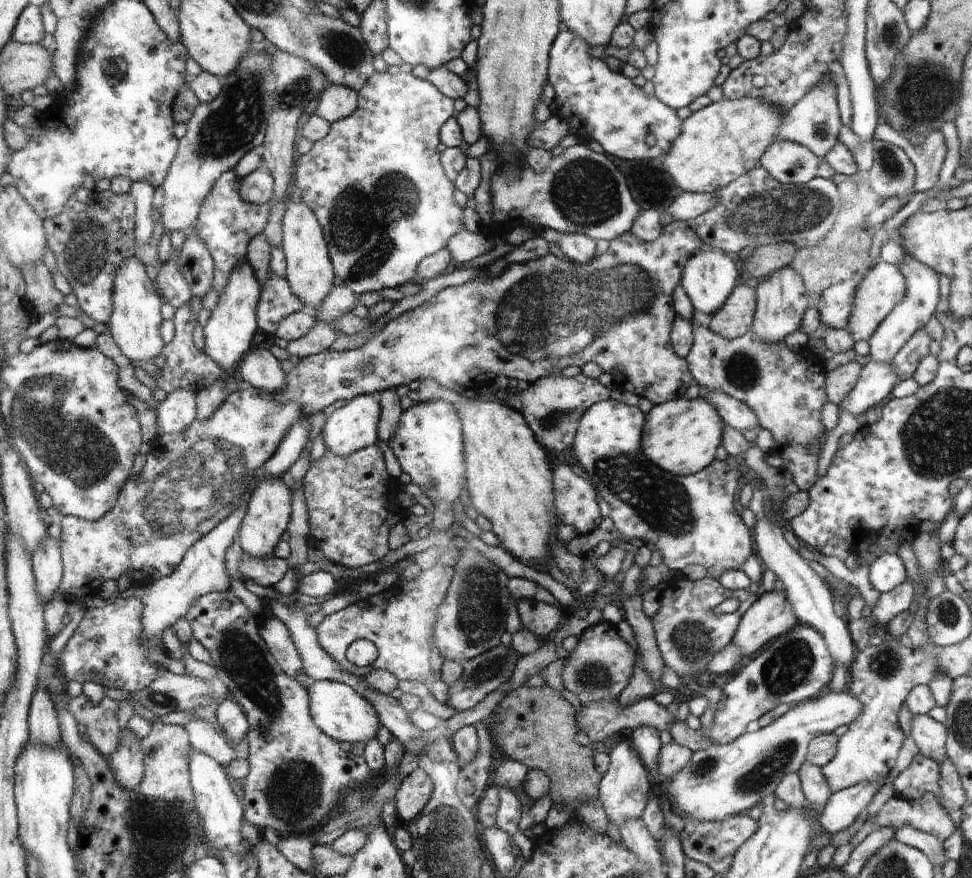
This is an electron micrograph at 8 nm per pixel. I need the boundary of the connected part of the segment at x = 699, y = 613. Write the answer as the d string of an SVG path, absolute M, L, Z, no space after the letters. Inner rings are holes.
M680 574L668 579L668 586L659 596L660 608L650 619L665 666L671 668L684 682L700 676L717 652L733 640L743 614L752 606L756 596L748 589L728 590L714 577L689 580ZM726 598L737 598L738 609L723 615L712 614L712 609Z

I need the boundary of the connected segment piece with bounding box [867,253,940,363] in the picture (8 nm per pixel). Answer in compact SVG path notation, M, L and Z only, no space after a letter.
M905 253L903 259L896 266L904 275L907 284L904 296L878 325L874 334L867 339L870 346L867 359L879 363L892 362L898 351L908 342L910 336L919 331L935 315L940 298L939 274L933 268L908 253Z

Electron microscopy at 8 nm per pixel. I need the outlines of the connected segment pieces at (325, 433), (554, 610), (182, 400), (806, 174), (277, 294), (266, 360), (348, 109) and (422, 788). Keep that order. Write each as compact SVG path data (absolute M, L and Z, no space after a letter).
M358 395L346 406L335 409L331 408L322 432L323 442L326 450L333 452L339 457L347 457L353 452L361 451L363 448L378 444L379 427L381 418L381 404L376 395Z
M521 600L516 602L516 605L522 628L535 636L546 636L560 626L562 613L557 606L535 600Z
M180 387L174 389L159 404L156 413L161 434L186 430L197 418L196 391Z
M775 140L762 153L758 166L780 184L803 185L816 177L820 162L821 159L801 144Z
M270 272L270 276L263 282L260 303L257 304L258 326L264 332L276 332L282 320L292 315L293 312L300 311L304 305L301 300L292 292L289 282L284 277L279 277Z
M255 348L240 364L240 376L252 387L268 392L280 392L286 386L281 361L266 348Z
M327 84L315 114L331 124L346 119L360 105L360 93L342 85Z
M420 767L399 782L393 800L400 823L412 823L428 806L432 783L429 773Z

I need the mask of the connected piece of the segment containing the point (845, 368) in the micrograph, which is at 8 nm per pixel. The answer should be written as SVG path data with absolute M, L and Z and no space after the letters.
M855 359L847 364L838 366L833 371L825 371L825 391L829 401L838 406L843 398L854 388L860 376L863 361Z

